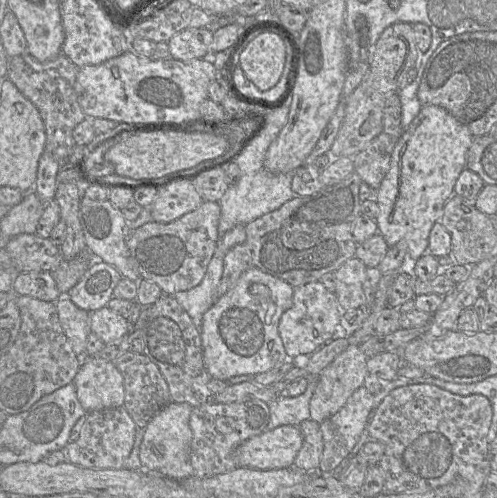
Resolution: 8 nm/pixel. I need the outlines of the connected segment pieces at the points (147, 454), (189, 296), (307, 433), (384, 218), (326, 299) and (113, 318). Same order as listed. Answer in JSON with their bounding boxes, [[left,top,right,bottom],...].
[[140,402,194,480],[173,252,224,330],[293,419,323,472],[375,105,474,264],[278,281,342,360],[90,306,129,345]]

